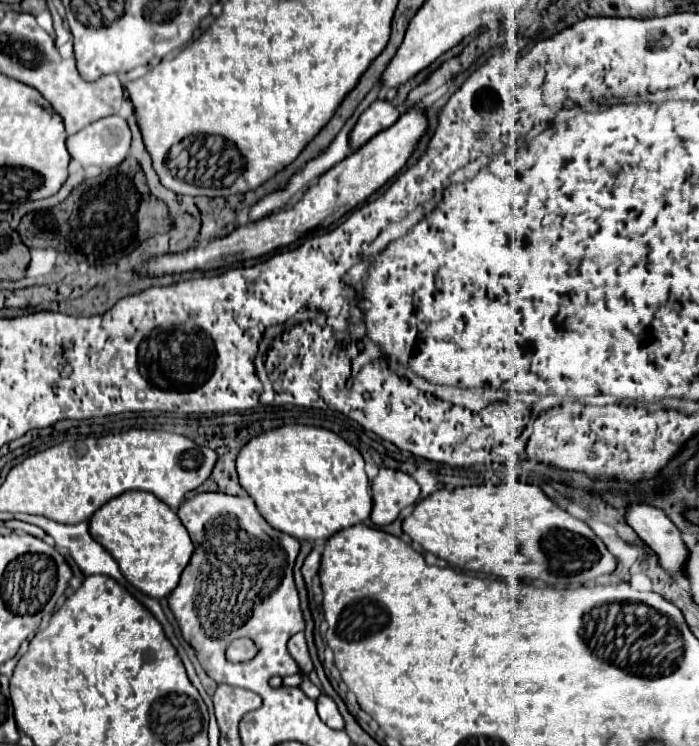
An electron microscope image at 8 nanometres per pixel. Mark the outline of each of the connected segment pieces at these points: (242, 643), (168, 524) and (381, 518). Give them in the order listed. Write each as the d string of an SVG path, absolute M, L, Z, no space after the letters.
M238 640L238 642L232 642L226 656L230 660L250 660L252 654L256 652L256 646L248 640Z
M124 492L106 502L90 518L90 536L118 562L130 584L152 598L168 596L188 566L194 546L178 514L150 492Z
M380 468L380 474L372 480L372 516L370 520L376 526L392 524L400 510L408 504L414 504L420 496L418 482L400 472L390 468Z

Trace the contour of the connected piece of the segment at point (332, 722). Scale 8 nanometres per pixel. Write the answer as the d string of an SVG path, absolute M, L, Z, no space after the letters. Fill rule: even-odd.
M322 694L316 700L316 704L318 704L318 716L326 726L330 726L334 730L344 730L344 718L340 716L336 702L328 694Z

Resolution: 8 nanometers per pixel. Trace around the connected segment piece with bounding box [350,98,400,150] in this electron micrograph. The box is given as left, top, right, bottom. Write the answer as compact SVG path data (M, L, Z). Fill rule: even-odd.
M378 98L360 116L360 120L356 122L354 130L350 132L350 144L352 144L352 148L358 150L370 138L374 138L376 134L380 134L382 130L394 126L398 122L398 118L400 118L400 112L396 110L396 106L392 102L388 102L386 98Z

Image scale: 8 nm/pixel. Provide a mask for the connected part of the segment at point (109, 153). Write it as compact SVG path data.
M106 116L78 134L68 136L66 146L72 160L78 160L82 166L114 168L126 158L130 140L128 122L120 116Z

